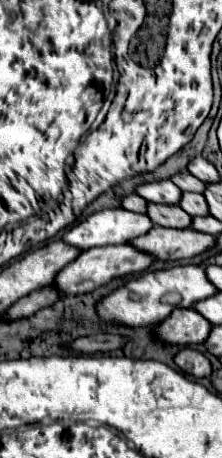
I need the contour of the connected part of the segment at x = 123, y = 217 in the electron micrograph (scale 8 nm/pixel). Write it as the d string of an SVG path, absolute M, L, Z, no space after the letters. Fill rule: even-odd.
M104 209L74 225L62 239L78 249L92 249L102 245L128 243L152 229L152 219L144 213L118 209Z

